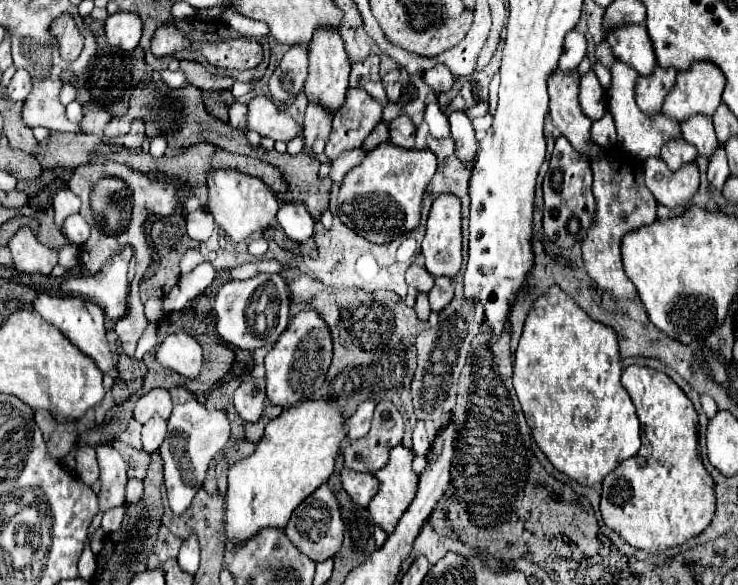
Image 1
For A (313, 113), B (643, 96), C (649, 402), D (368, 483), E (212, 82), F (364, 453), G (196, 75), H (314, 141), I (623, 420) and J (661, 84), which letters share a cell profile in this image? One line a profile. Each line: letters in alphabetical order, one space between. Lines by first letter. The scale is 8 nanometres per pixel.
A H
B J
C
D
E G
F
I

